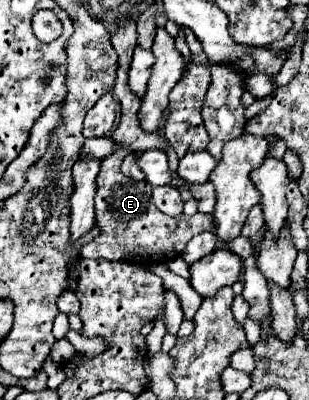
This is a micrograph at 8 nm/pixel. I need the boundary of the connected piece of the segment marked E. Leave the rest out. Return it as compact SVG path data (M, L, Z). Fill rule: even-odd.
M127 20L127 24L121 24L117 32L111 36L111 44L119 56L117 60L117 78L115 78L115 98L121 102L121 122L115 128L115 142L121 144L117 152L107 156L101 162L101 170L97 176L97 194L95 194L95 214L97 214L97 226L99 226L99 236L95 236L89 244L83 244L81 248L81 258L103 258L103 260L127 260L139 266L153 266L159 262L173 260L179 256L185 248L185 244L205 232L213 230L213 216L211 214L201 214L195 212L193 216L167 216L159 212L151 200L151 190L153 186L147 180L131 180L121 174L119 166L123 159L133 150L143 151L143 149L159 149L166 151L168 145L165 138L159 134L147 136L137 124L137 110L139 110L139 96L129 88L129 64L133 56L133 48L137 46L137 32L135 32L135 22Z

